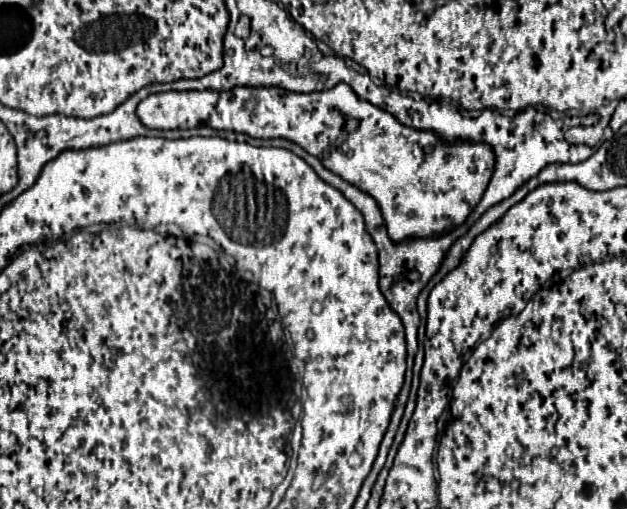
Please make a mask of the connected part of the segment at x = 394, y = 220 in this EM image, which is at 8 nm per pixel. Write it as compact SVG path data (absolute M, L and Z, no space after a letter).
M337 84L331 90L309 94L289 92L277 86L239 86L221 92L161 92L147 96L137 106L137 116L147 128L157 130L211 126L215 130L243 132L251 138L291 140L305 148L309 154L317 156L323 162L323 166L333 174L339 174L353 186L367 190L367 194L371 194L379 202L387 230L391 238L395 238L395 242L399 242L399 238L431 238L435 234L447 234L447 230L453 230L455 226L463 224L481 200L495 168L495 154L487 144L439 142L435 134L411 130L409 126L403 126L395 116L361 100L347 84Z

